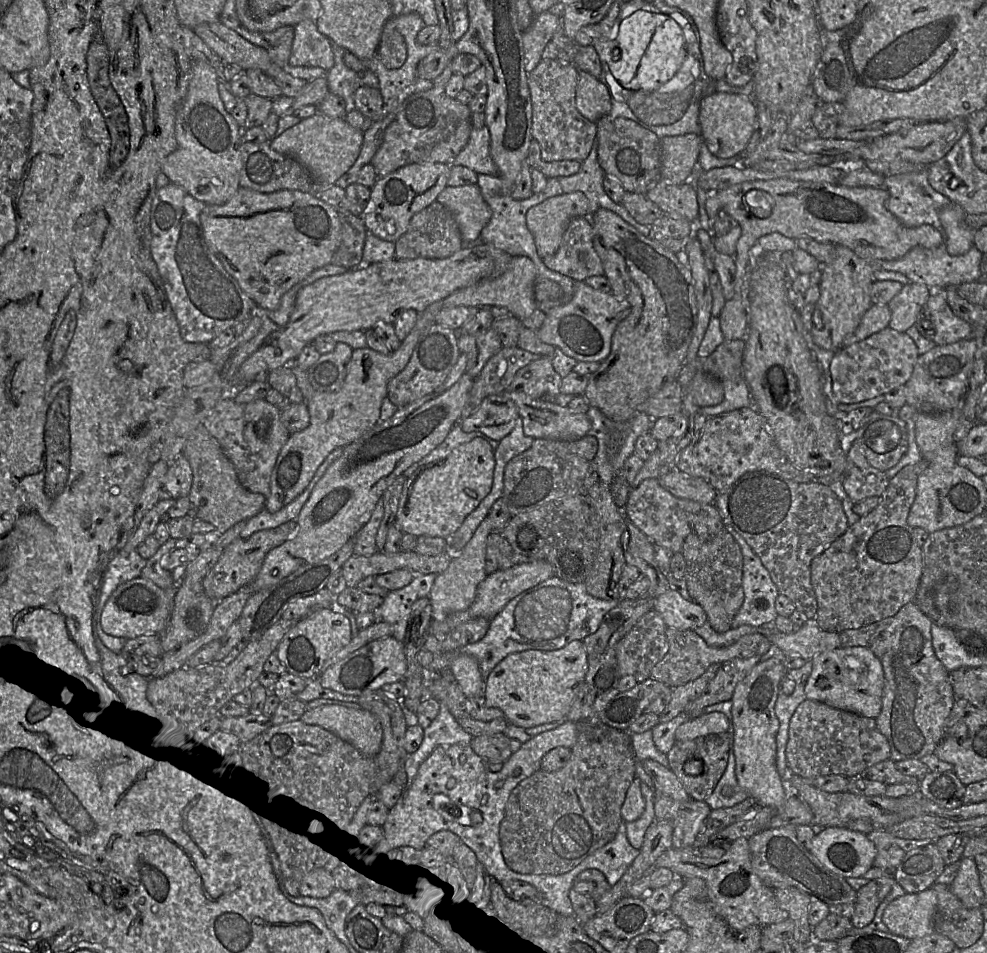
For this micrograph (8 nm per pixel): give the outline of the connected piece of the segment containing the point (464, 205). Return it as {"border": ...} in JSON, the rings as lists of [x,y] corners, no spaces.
{"border":[[[476,184],[447,185],[436,201],[452,213],[465,243],[476,241],[491,218],[491,209]]]}

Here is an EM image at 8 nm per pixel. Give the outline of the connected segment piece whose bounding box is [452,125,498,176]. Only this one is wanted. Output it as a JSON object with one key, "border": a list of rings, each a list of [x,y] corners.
{"border":[[[486,125],[479,129],[472,127],[468,143],[452,164],[465,166],[477,174],[498,175],[498,168],[490,155],[490,134]]]}

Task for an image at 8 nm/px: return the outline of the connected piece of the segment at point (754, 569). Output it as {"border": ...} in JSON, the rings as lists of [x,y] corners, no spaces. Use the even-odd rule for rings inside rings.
{"border":[[[734,531],[733,534],[743,558],[744,600],[732,620],[731,628],[742,625],[760,627],[765,623],[773,622],[778,616],[775,600],[779,592],[758,556],[737,532]]]}

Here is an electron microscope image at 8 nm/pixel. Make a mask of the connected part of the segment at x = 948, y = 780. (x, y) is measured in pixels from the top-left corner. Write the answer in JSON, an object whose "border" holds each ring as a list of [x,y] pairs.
{"border":[[[954,771],[928,772],[920,779],[922,794],[946,809],[954,809],[963,804],[965,788]]]}

